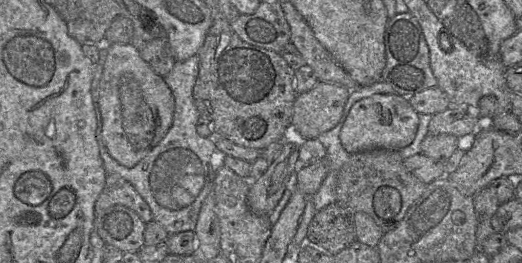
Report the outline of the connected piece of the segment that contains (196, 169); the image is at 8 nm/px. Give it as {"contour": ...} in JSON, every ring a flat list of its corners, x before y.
{"contour":[[198,56,176,61,172,70,163,77,175,102,173,121,163,139,134,167,121,165,108,153,101,129,99,104,96,104,96,142,107,174,116,173,128,181,148,204,153,220,160,223,169,234,194,231,202,202,212,190,215,172,213,153,215,143,196,132,199,118,194,104,193,87,198,76]]}

